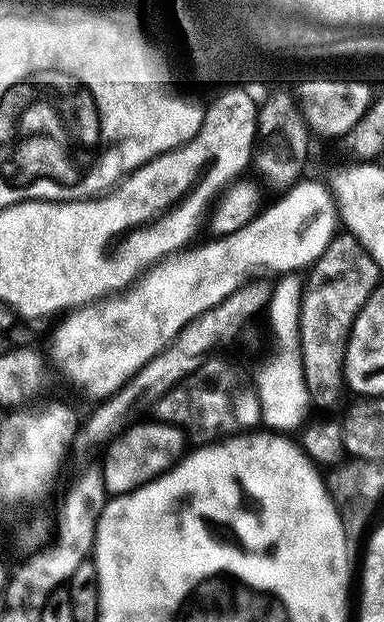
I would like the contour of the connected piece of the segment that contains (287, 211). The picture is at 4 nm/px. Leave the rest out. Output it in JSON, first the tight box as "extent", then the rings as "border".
{"extent":[53,178,339,402],"border":[[[301,178],[296,181],[270,208],[262,207],[258,211],[257,216],[251,222],[247,222],[247,226],[243,226],[239,230],[235,230],[235,234],[227,234],[226,236],[218,236],[209,238],[206,244],[201,244],[198,248],[190,247],[178,254],[166,258],[160,264],[154,265],[148,272],[144,273],[136,281],[135,286],[130,286],[120,294],[114,294],[107,299],[98,303],[96,306],[86,307],[84,310],[75,310],[64,317],[65,320],[53,332],[53,356],[57,359],[57,364],[61,367],[62,372],[75,384],[83,388],[89,395],[94,396],[94,401],[100,402],[106,396],[115,394],[120,390],[136,372],[140,370],[147,362],[151,362],[151,358],[155,358],[155,354],[163,351],[169,343],[179,334],[179,330],[183,330],[183,326],[187,326],[199,314],[203,314],[207,310],[211,310],[215,306],[219,306],[219,302],[223,302],[223,298],[227,298],[235,289],[242,287],[246,282],[252,281],[254,278],[269,278],[265,276],[280,277],[282,274],[293,274],[302,268],[308,269],[323,254],[323,250],[327,250],[327,246],[332,242],[335,233],[339,228],[339,219],[337,206],[334,204],[332,193],[324,183],[316,184],[313,180],[305,180]]]}

